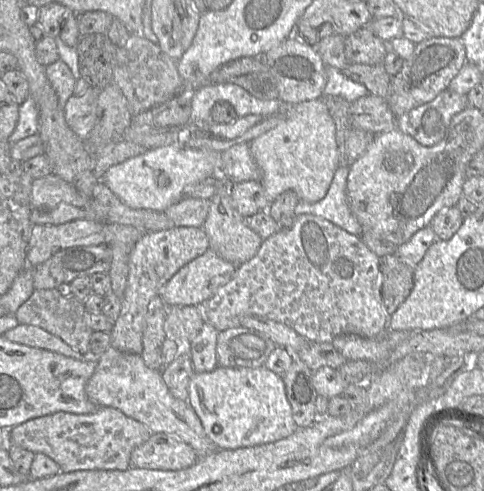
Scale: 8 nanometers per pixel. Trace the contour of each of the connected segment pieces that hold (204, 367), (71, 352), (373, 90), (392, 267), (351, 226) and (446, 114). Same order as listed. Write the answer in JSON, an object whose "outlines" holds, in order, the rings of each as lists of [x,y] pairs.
{"outlines":[[[[205,322],[199,334],[184,346],[195,373],[211,372],[218,367],[216,354],[218,333],[213,325]]],[[[19,323],[16,327],[7,330],[3,336],[12,342],[54,351],[78,360],[92,357],[79,353],[58,336],[34,325]]],[[[349,63],[342,69],[342,72],[349,79],[363,84],[369,94],[384,98],[388,97],[392,77],[386,72],[383,64]]],[[[395,254],[380,257],[380,293],[390,317],[406,300],[414,286],[414,267]]],[[[340,165],[334,174],[326,196],[316,202],[299,201],[294,210],[296,216],[312,214],[324,218],[341,229],[361,236],[362,227],[352,213],[347,198],[349,166]]],[[[445,89],[432,101],[397,117],[396,127],[423,146],[434,146],[445,137],[452,117],[466,107],[466,95]]]]}

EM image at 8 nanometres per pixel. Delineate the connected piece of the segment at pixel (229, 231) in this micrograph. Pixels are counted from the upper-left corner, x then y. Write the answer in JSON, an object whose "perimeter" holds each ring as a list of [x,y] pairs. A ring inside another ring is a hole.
{"perimeter":[[[221,170],[217,179],[217,190],[210,200],[209,214],[202,226],[209,239],[209,248],[215,251],[223,259],[240,266],[250,259],[260,249],[263,239],[247,224],[233,203],[232,190],[234,184]]]}

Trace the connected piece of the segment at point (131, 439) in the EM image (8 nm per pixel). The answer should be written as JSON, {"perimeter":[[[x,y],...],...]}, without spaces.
{"perimeter":[[[98,406],[88,414],[58,411],[32,418],[7,431],[7,446],[17,445],[43,453],[60,466],[62,472],[78,470],[127,470],[132,450],[146,442],[152,432],[141,422],[110,406]]]}

